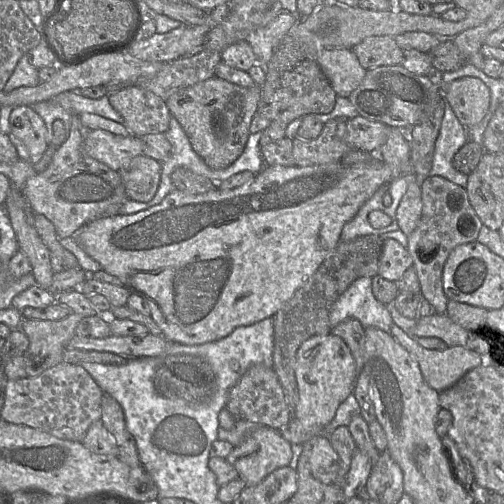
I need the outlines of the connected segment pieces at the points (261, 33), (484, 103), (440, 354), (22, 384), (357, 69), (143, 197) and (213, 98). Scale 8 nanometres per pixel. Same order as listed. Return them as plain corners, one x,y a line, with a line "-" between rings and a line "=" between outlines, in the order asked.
280,11
266,25
252,30
245,40
251,45
258,63
264,70
266,85
268,78
266,73
267,65
280,44
287,31
296,22
298,14
291,14
287,11
=
461,77
440,89
464,127
475,126
488,112
490,89
479,78
=
395,324
391,326
390,334
418,362
425,382
437,392
452,387
473,368
491,362
488,356
465,346
451,346
445,350
423,348
414,336
407,335
=
61,361
37,376
8,379
3,391
1,419
30,426
60,439
83,442
91,424
101,420
103,394
83,366
=
352,48
322,49
315,59
337,95
348,97
363,81
364,69
=
140,155
134,157
118,172
128,199
137,202
149,202
158,190
162,166
161,162
=
213,76
176,91
165,103
186,133
193,150
208,167
220,170
229,166
243,152
261,90
262,86
245,88

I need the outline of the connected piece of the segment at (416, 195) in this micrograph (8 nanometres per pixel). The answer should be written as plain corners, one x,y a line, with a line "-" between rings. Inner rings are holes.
419,181
409,183
396,211
396,221
406,236
409,236
419,223
422,214
422,198

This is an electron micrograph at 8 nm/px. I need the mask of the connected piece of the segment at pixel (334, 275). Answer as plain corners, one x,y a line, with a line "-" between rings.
365,235
365,236
360,236
357,237
353,240
350,241
339,241
336,247
326,256
326,258
322,261
322,263
319,265
317,270
313,273
313,275
307,280
305,284
303,284
299,289
295,291
293,296
275,313
275,315
272,317
273,318
273,325
274,325
274,348
273,348
273,365
272,369
275,371
275,373
278,376
279,382
282,386
284,396
286,399
286,402
290,408
291,411
291,418
293,415
293,411
298,403
299,400
299,393
298,393
298,386
297,386
297,381
295,377
295,363
296,363
296,354
301,346
301,344
309,339
310,337
314,335
327,335
331,331
331,325
329,321
329,312
332,307
332,305
335,303
335,301
340,297
341,294
343,294
347,288
358,278
361,277
374,277
375,275
378,275
378,265
379,265
379,260
381,256
381,251
382,251
382,243
383,241
380,239
380,236
377,235

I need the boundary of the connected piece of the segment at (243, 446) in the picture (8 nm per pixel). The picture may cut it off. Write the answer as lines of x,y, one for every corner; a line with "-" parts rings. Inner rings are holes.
264,425
250,432
226,458
247,486
257,485
274,470
289,466
291,459
291,444
280,430

